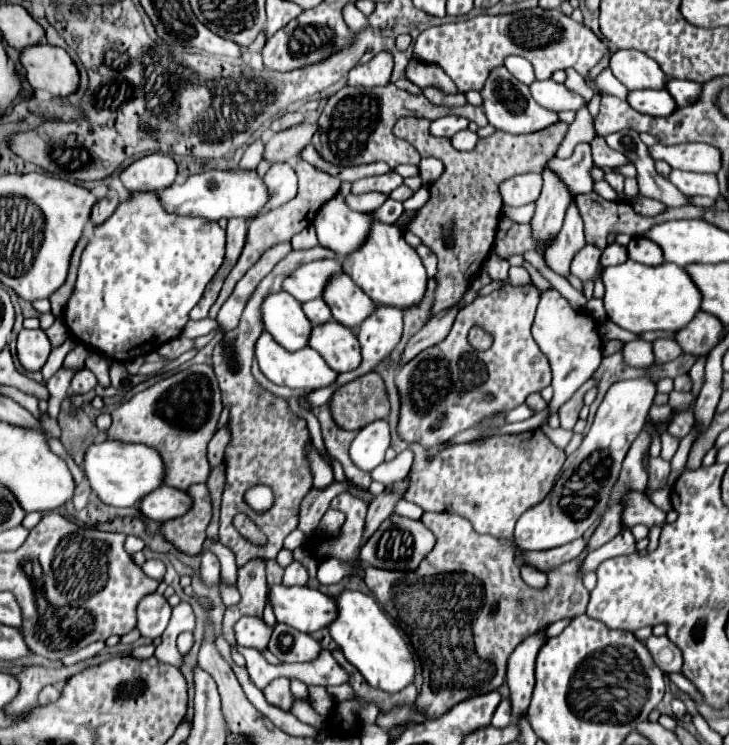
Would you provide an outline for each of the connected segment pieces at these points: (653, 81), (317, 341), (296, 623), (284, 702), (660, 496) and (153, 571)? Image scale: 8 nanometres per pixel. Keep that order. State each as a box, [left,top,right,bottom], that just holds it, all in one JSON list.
[[609,49,669,91],[309,321,361,373],[269,585,337,633],[263,677,295,711],[646,488,673,512],[141,559,165,579]]

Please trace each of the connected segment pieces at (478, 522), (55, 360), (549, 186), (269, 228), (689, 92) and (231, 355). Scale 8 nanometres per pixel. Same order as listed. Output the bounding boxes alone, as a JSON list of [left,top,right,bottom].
[[405,429,585,573],[41,338,77,382],[531,169,573,239],[209,159,341,319],[667,79,701,107],[213,245,335,567]]

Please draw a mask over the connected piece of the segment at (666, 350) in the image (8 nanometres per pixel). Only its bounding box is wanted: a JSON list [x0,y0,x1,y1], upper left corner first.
[653,339,683,363]

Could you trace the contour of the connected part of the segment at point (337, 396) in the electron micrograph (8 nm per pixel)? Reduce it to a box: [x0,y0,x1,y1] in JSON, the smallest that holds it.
[331,371,389,431]

